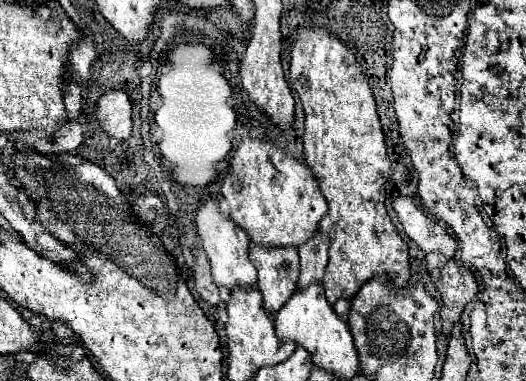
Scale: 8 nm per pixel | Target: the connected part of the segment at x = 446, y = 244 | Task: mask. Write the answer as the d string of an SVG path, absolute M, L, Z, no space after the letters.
M398 197L392 203L396 217L402 225L402 231L424 251L436 251L446 255L448 259L456 253L456 241L446 229L446 225L440 225L434 215L428 215L420 205L416 205L410 197Z

